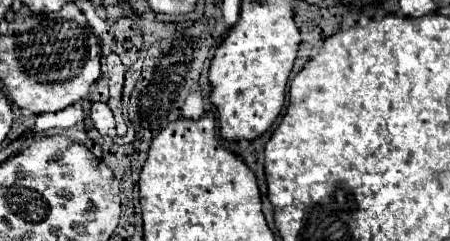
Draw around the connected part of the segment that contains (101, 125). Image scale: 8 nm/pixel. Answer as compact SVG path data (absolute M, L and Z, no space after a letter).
M93 103L91 105L91 119L93 119L95 129L101 135L113 135L115 133L115 119L113 119L113 113L111 113L107 103Z

